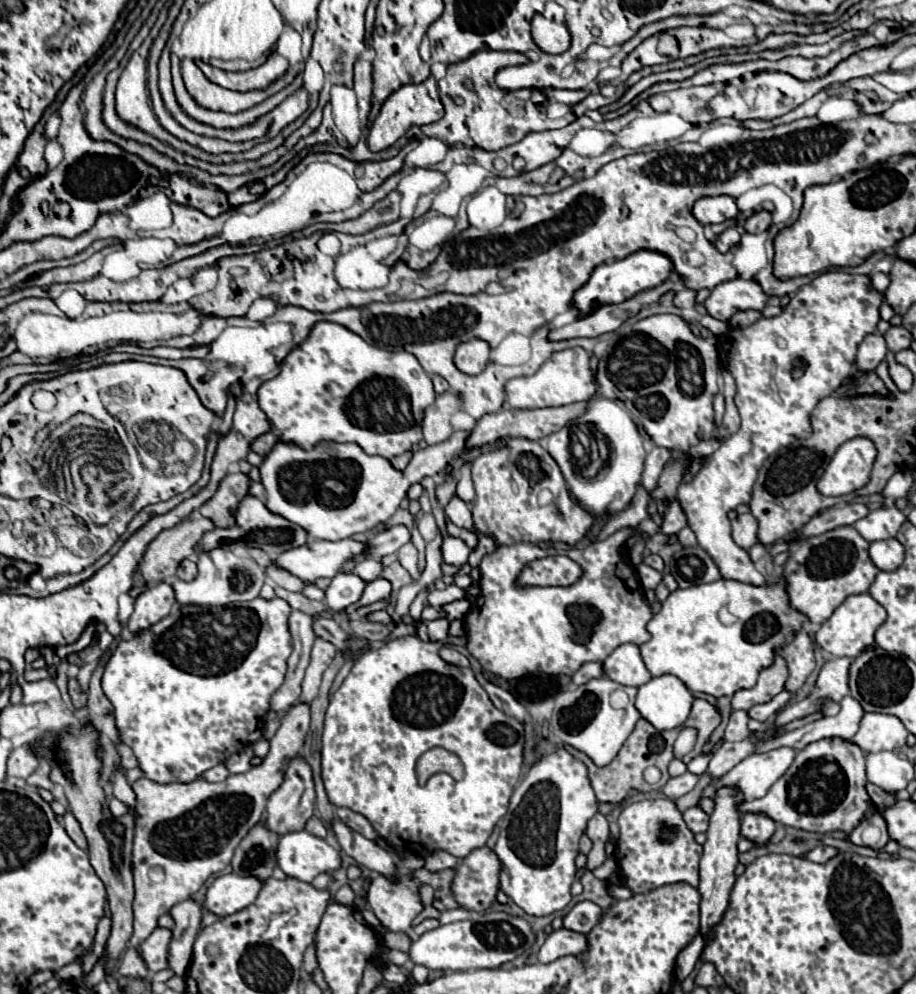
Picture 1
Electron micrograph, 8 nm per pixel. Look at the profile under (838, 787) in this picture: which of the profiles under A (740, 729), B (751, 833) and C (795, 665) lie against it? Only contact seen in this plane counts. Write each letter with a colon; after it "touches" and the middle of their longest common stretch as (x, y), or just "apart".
A: apart
B: touches (764, 814)
C: apart

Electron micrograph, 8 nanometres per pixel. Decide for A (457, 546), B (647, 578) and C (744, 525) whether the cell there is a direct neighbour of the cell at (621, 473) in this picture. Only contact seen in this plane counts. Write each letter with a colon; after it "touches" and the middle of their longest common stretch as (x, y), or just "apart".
A: apart
B: apart
C: apart

